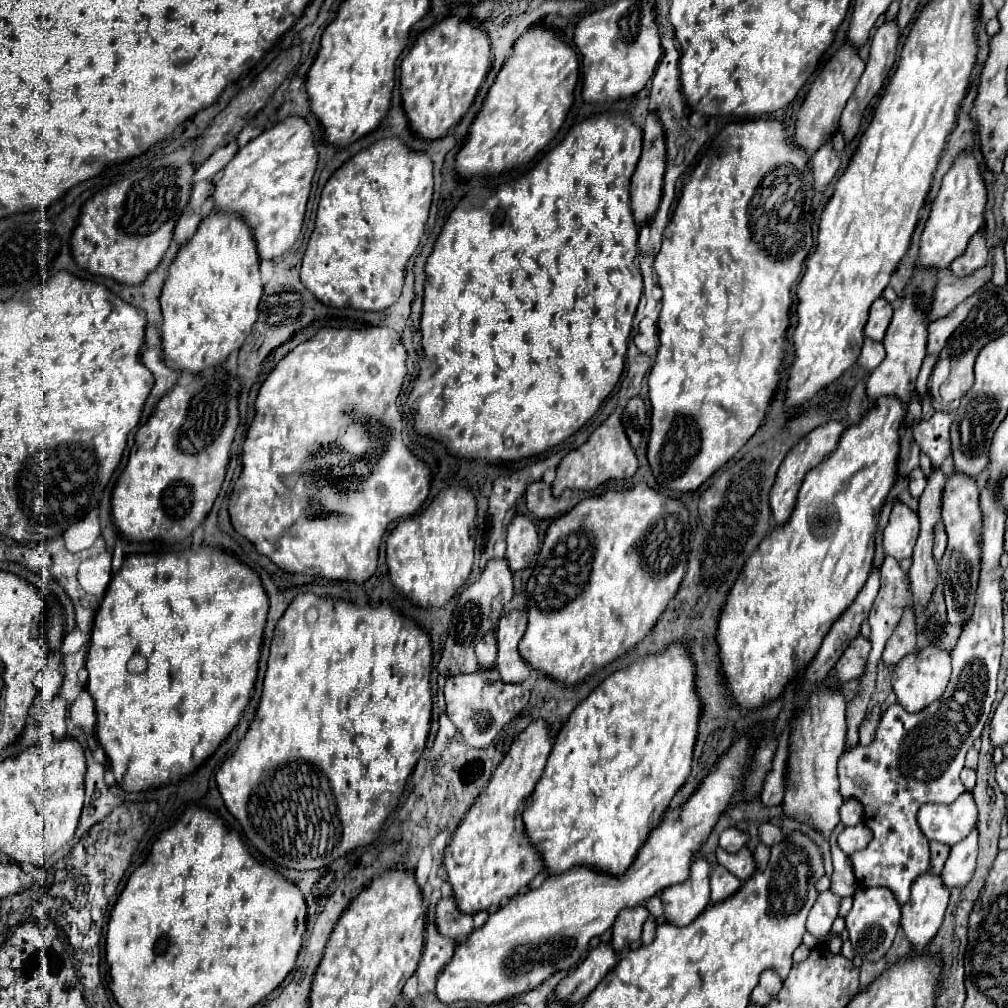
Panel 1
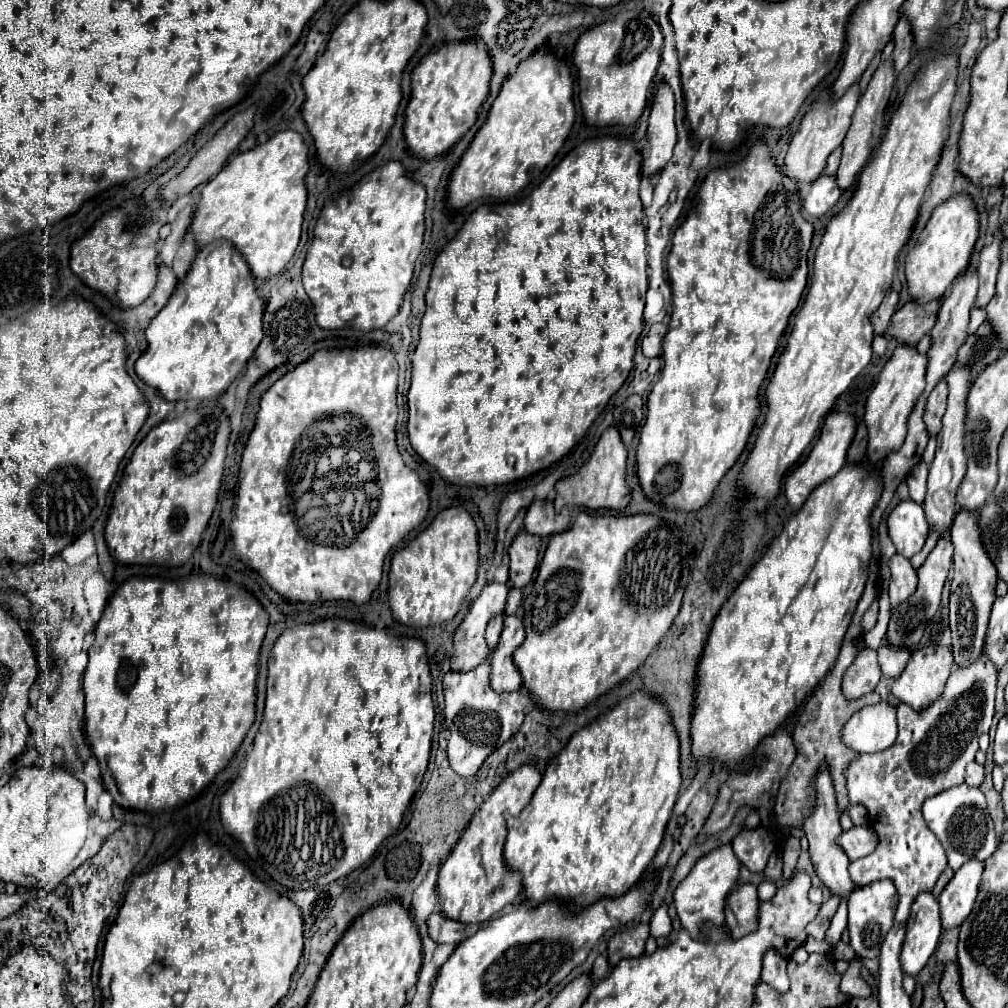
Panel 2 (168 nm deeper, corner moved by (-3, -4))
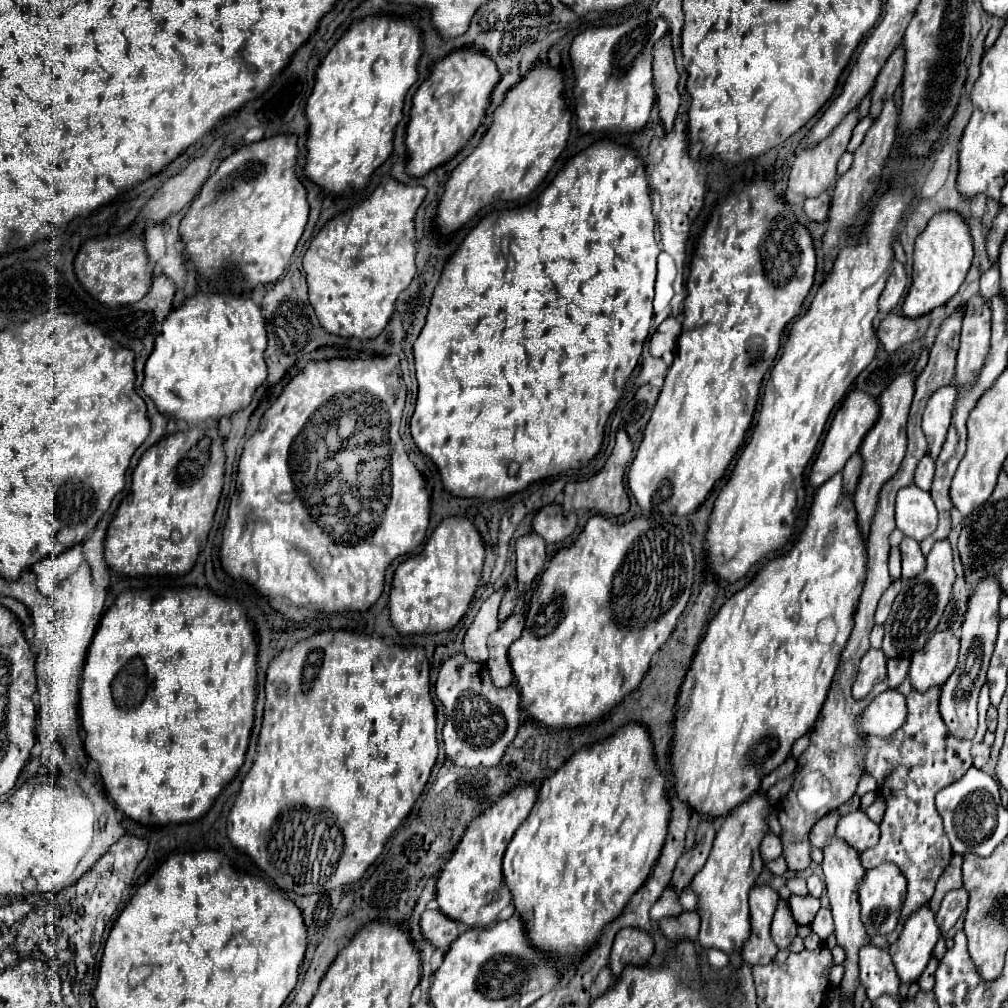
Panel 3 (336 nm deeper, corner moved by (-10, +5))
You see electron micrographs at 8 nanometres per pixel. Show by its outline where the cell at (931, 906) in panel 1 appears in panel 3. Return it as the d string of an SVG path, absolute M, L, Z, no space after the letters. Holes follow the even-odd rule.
M928 906L920 908L906 920L900 938L890 946L890 956L900 982L912 984L924 972L932 948L938 942L938 924L934 918L936 914Z

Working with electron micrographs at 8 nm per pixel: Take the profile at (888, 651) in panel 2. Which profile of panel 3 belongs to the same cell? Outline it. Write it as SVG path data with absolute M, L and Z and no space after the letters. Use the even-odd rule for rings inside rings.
M904 658L888 660L888 684L890 684L890 688L898 688L902 684L902 680L908 674L908 664L910 664L910 660L904 660Z

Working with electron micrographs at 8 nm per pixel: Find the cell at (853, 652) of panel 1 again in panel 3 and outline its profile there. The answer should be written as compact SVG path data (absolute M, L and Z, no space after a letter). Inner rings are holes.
M870 648L860 662L860 670L852 686L852 696L856 700L862 700L874 688L874 684L882 680L886 680L886 656L882 650Z

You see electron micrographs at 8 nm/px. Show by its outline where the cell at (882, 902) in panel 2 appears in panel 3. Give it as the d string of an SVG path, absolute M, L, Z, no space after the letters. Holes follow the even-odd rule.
M882 864L872 870L866 870L858 888L860 888L860 894L858 894L860 918L862 918L862 924L866 926L866 932L870 936L890 934L898 924L902 902L906 900L906 878L900 872L900 868L894 864Z

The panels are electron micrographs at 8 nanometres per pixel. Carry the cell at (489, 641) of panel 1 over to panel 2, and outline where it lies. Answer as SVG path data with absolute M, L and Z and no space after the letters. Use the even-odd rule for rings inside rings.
M503 615L493 617L493 619L489 621L489 625L487 625L487 635L485 635L485 639L487 639L487 647L489 647L491 651L495 649L495 643L499 643L501 629L503 629Z

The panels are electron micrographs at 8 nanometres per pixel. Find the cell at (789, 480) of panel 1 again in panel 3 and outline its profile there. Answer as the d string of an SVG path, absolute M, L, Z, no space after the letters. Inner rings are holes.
M852 390L846 400L842 402L842 406L838 408L832 424L830 424L830 430L824 438L824 446L820 448L818 452L818 458L814 460L812 464L812 472L810 472L810 484L814 488L822 486L828 478L832 478L834 474L838 474L844 464L848 462L848 458L858 452L860 444L862 444L862 438L868 434L870 426L874 426L874 418L878 418L878 400L862 390Z

